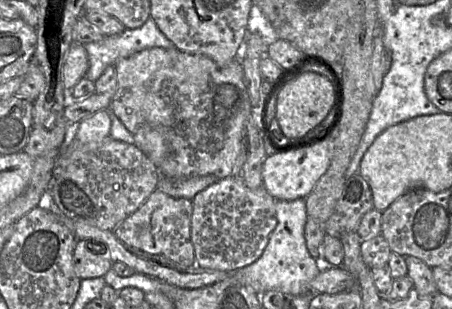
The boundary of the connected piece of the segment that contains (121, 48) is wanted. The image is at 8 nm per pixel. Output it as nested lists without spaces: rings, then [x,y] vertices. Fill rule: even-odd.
[[[150,18],[138,28],[125,28],[123,32],[106,36],[103,40],[84,44],[88,55],[88,70],[85,76],[95,82],[110,66],[132,54],[153,47],[172,48],[173,42]]]

